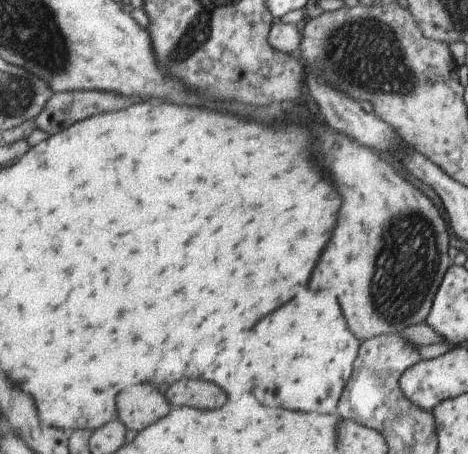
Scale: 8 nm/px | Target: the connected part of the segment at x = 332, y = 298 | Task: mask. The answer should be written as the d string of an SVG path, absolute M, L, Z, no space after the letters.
M303 290L279 312L263 318L263 322L255 326L255 334L235 334L235 338L227 338L227 356L221 360L219 366L227 366L231 378L219 378L217 384L223 386L223 390L227 390L229 398L233 400L237 400L237 396L243 396L245 392L253 392L257 386L265 386L263 392L269 394L269 398L265 400L275 402L281 408L337 415L339 402L351 381L357 350L359 340L351 334L347 326L337 294L333 290Z

